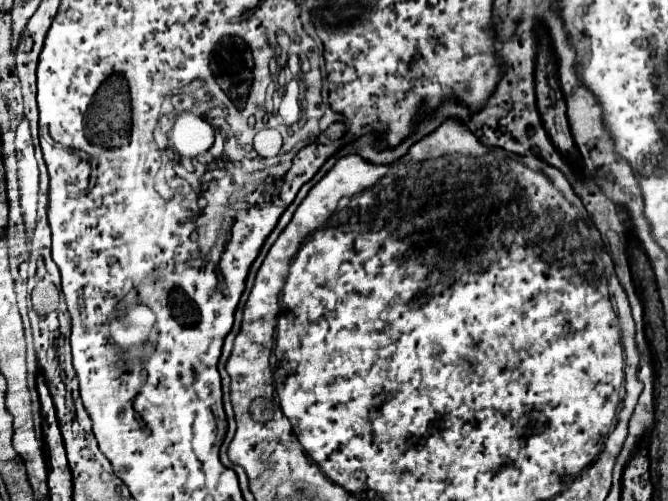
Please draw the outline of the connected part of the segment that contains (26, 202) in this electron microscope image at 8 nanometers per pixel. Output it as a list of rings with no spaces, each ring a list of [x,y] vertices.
[[[23,117],[23,121],[17,127],[17,165],[19,165],[19,189],[21,189],[21,207],[23,217],[27,225],[27,235],[31,239],[31,233],[35,229],[37,219],[37,191],[39,191],[39,167],[35,159],[33,139],[29,131],[29,121]]]

